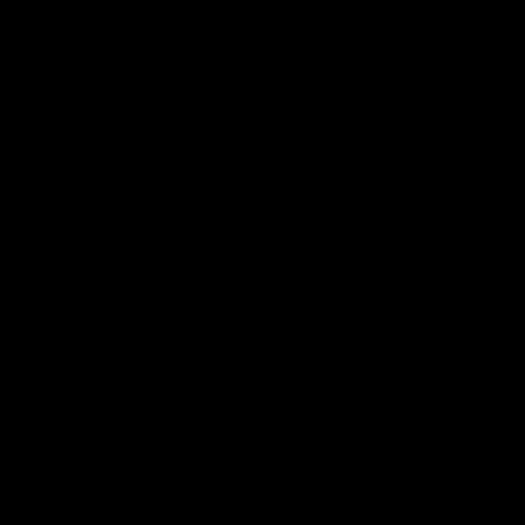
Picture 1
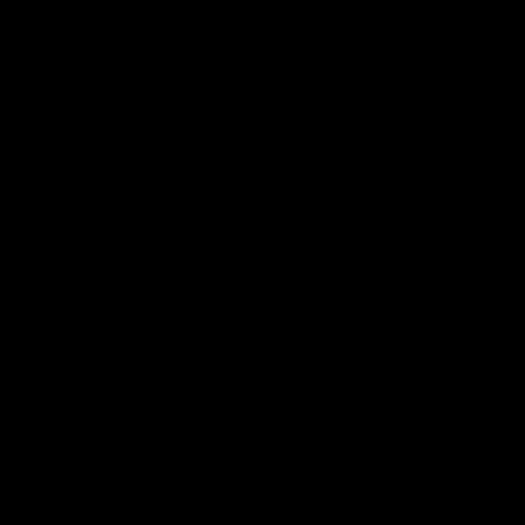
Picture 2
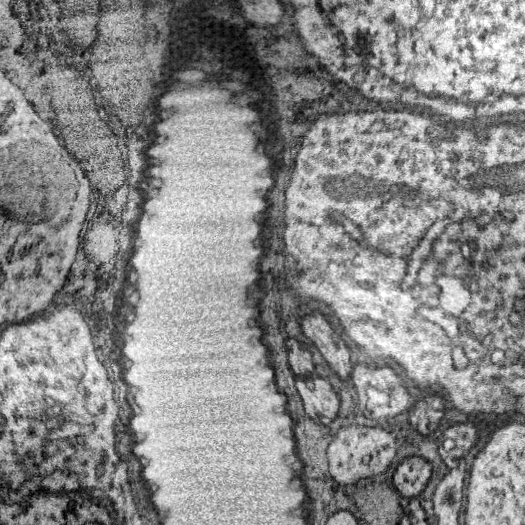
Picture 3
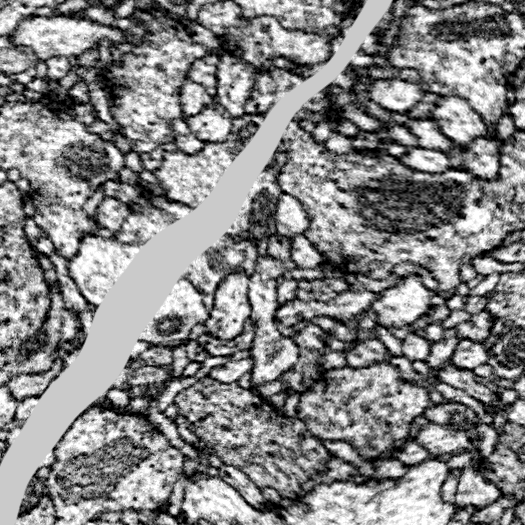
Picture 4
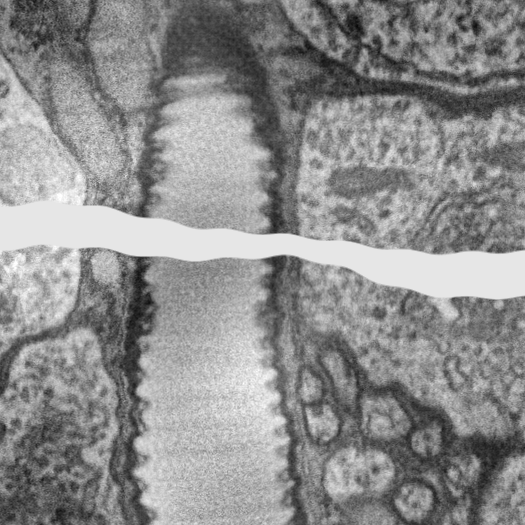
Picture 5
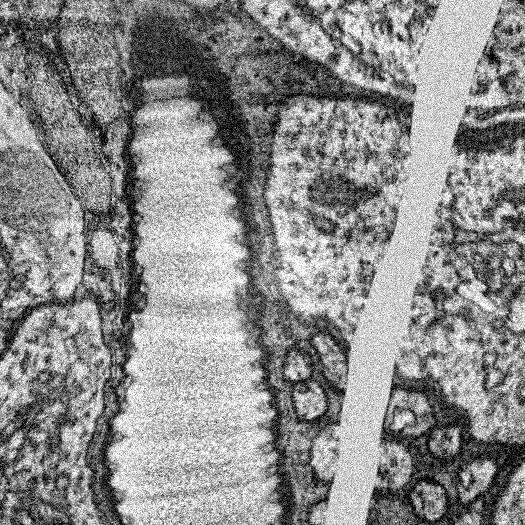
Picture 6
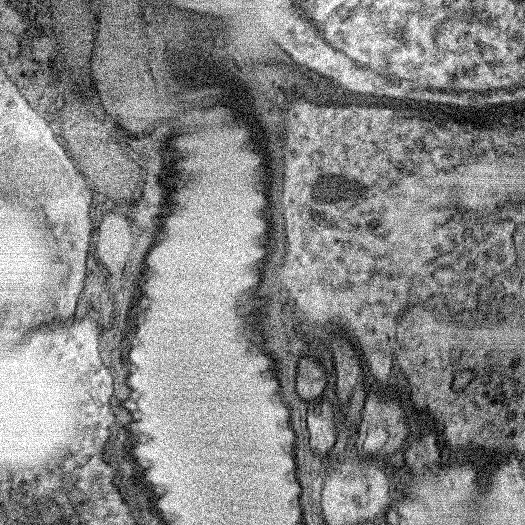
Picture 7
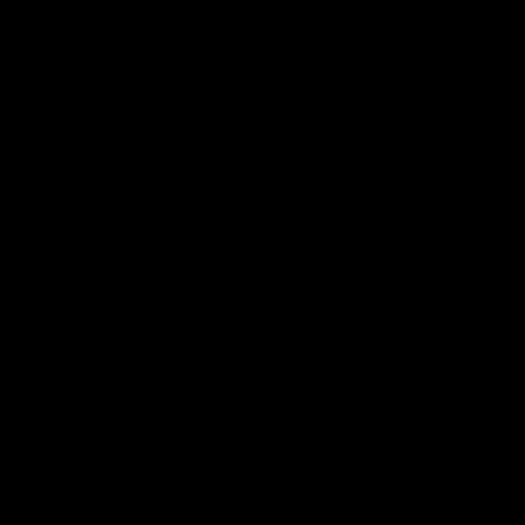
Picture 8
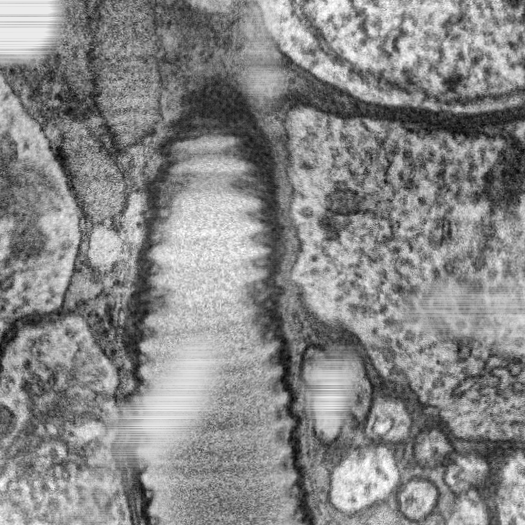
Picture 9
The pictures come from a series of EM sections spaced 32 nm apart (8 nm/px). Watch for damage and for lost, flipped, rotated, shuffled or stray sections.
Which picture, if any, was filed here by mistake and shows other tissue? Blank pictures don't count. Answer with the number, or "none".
4

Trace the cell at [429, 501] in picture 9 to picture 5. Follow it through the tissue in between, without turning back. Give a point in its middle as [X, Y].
[415, 500]

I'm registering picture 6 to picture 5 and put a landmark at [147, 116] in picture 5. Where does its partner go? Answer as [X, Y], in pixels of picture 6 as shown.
[120, 127]

